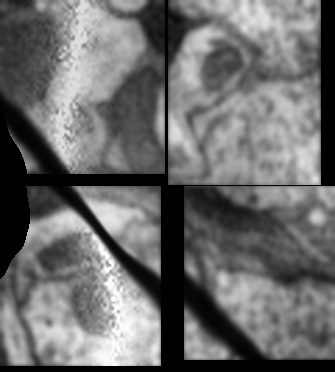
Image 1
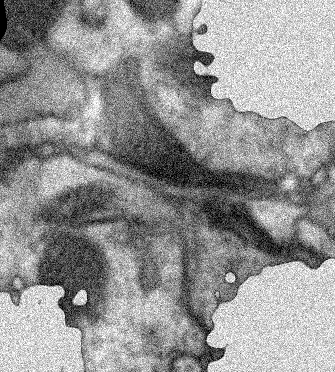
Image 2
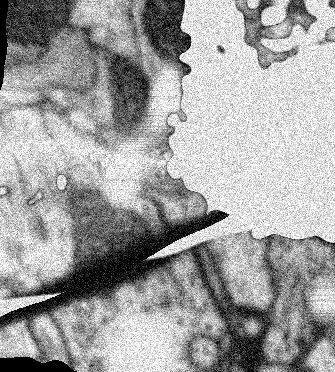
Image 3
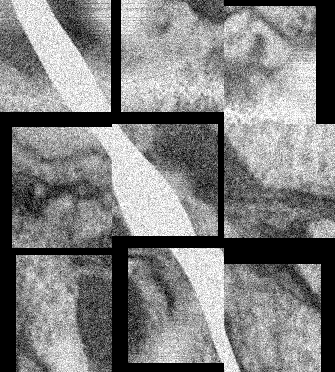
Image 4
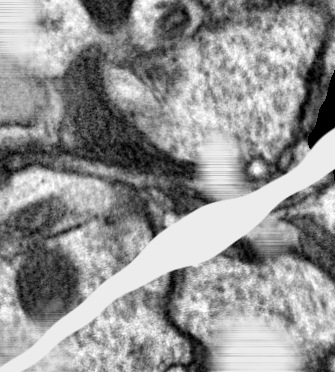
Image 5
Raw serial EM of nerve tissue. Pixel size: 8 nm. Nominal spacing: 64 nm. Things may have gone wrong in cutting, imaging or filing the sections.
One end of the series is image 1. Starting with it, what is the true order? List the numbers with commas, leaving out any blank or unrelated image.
1, 5, 2, 4, 3

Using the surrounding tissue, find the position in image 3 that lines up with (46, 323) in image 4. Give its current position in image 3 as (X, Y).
(42, 272)

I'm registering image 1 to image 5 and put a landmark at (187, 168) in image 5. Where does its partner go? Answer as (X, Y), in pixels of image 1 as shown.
(243, 217)

